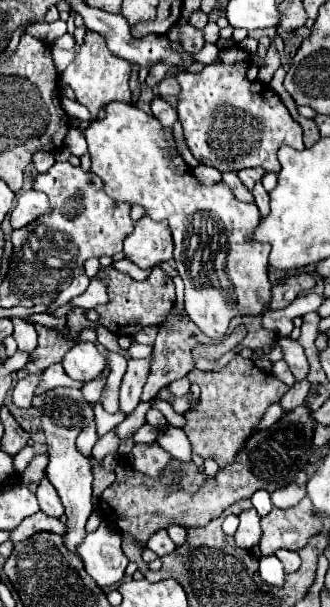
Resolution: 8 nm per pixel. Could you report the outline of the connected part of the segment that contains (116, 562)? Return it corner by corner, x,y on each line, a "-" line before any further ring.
101,522
99,528
85,536
85,542
79,546
87,574
101,586
117,586
129,564
127,556
121,550
121,534
111,522

